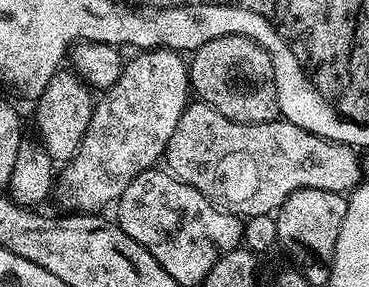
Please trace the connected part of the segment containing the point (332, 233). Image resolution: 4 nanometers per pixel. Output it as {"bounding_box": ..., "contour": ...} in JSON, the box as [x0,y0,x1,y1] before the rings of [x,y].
{"bounding_box":[274,189,347,262],"contour":[[[298,189],[285,199],[285,203],[274,214],[278,244],[288,245],[295,257],[304,257],[307,261],[330,262],[335,253],[337,235],[341,223],[345,223],[347,197],[333,191],[320,189]]]}

